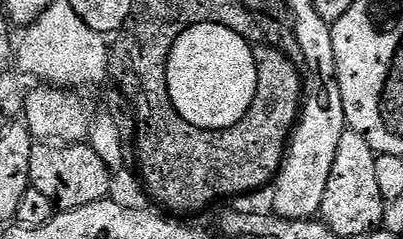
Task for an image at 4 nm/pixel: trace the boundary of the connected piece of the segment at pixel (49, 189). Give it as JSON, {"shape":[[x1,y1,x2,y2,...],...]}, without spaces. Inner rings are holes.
{"shape":[[36,144,32,147,30,156,31,189,37,190,44,198,49,198,63,212,82,208,86,204,103,202,111,192,113,171,94,152,94,148,87,144]]}

